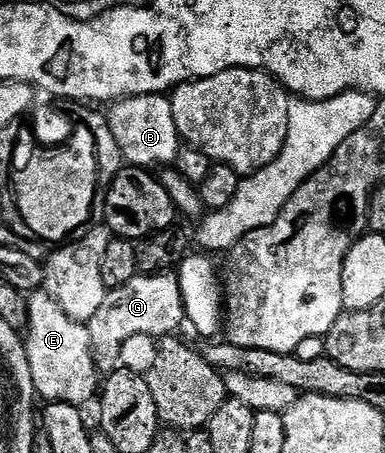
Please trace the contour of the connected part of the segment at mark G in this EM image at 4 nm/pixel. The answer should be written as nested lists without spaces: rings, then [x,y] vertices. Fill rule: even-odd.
[[[174,272],[162,275],[137,274],[125,285],[110,288],[105,301],[101,303],[90,322],[91,348],[94,353],[95,367],[100,374],[108,375],[118,370],[121,346],[130,337],[151,335],[156,339],[172,336],[182,323],[186,322],[180,281]]]

